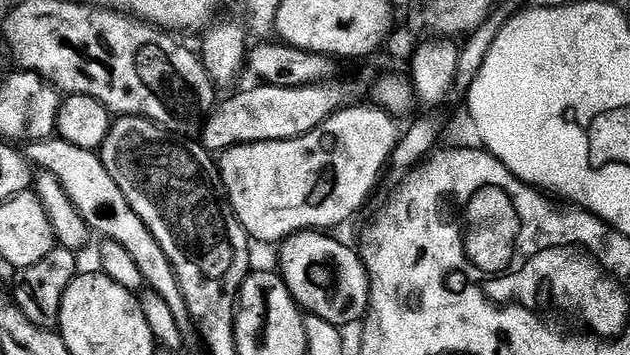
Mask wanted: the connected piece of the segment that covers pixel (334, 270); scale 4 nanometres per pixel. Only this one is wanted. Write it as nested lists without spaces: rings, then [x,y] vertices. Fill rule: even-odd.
[[[298,231],[294,235],[287,235],[280,244],[282,252],[278,255],[278,263],[282,280],[286,282],[286,288],[292,293],[303,312],[316,315],[336,325],[339,329],[346,329],[349,323],[354,323],[366,313],[370,304],[370,274],[366,271],[357,250],[345,247],[338,239],[333,239],[333,234],[320,231]]]

